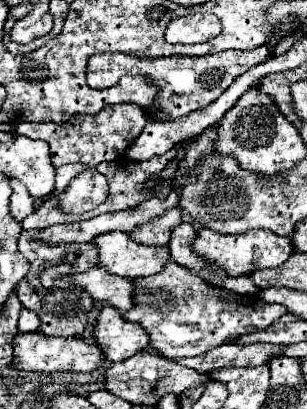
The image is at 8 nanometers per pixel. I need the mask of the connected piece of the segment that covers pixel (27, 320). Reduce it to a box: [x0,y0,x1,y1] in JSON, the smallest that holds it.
[17,309,39,333]

